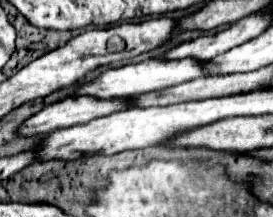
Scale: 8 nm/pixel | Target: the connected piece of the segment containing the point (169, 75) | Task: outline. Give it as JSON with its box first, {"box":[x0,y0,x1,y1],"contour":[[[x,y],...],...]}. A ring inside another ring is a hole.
{"box":[76,58,206,98],"contour":[[[184,58],[184,60],[144,60],[144,62],[132,62],[114,70],[108,70],[100,74],[96,80],[82,84],[76,94],[94,94],[98,98],[106,96],[138,96],[154,90],[162,90],[168,86],[176,86],[194,78],[206,76],[206,66],[198,58]]]}

